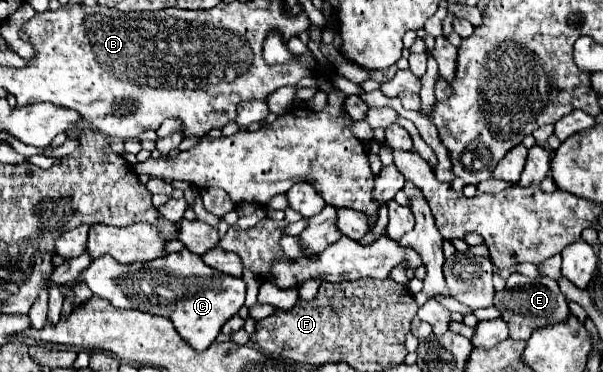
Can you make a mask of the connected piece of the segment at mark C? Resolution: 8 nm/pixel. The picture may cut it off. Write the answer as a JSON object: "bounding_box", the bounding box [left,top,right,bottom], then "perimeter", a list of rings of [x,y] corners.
{"bounding_box":[78,249,246,351],"perimeter":[[[188,249],[144,263],[142,269],[116,263],[110,255],[104,255],[94,259],[88,273],[84,271],[78,281],[86,281],[94,295],[108,299],[114,307],[168,317],[180,337],[196,351],[206,349],[218,337],[220,327],[238,313],[246,297],[244,279],[214,271]]]}

